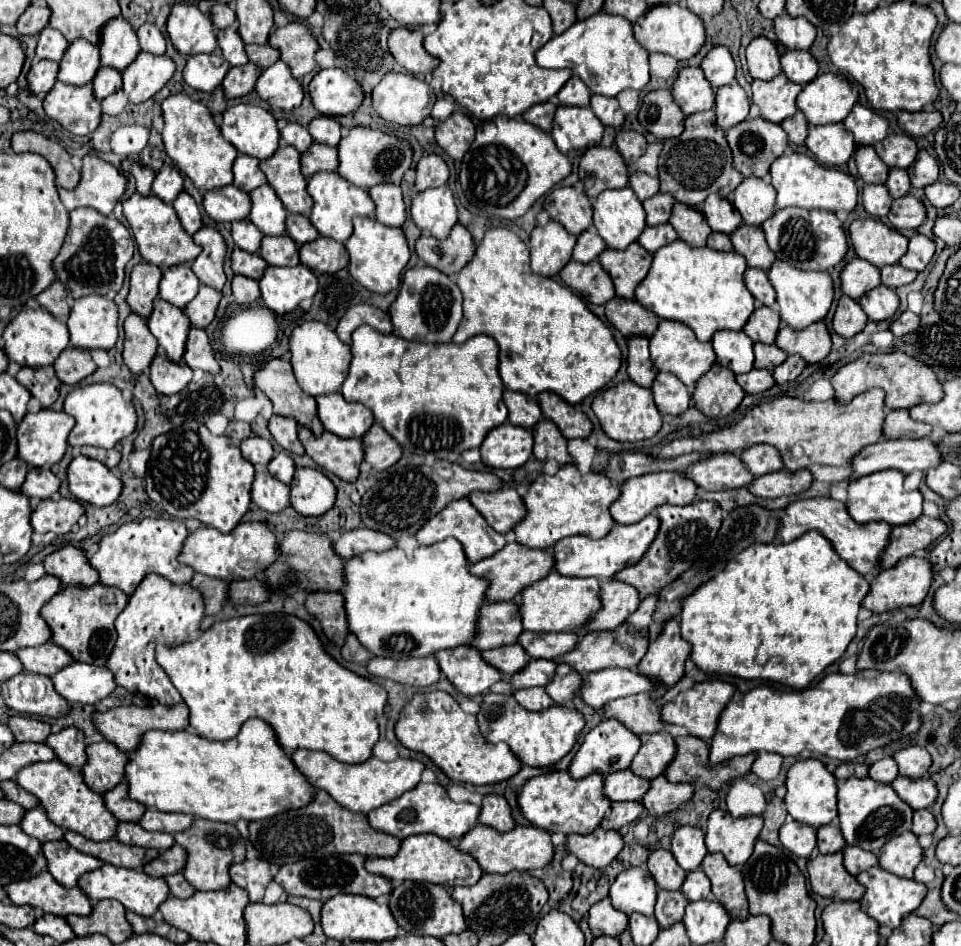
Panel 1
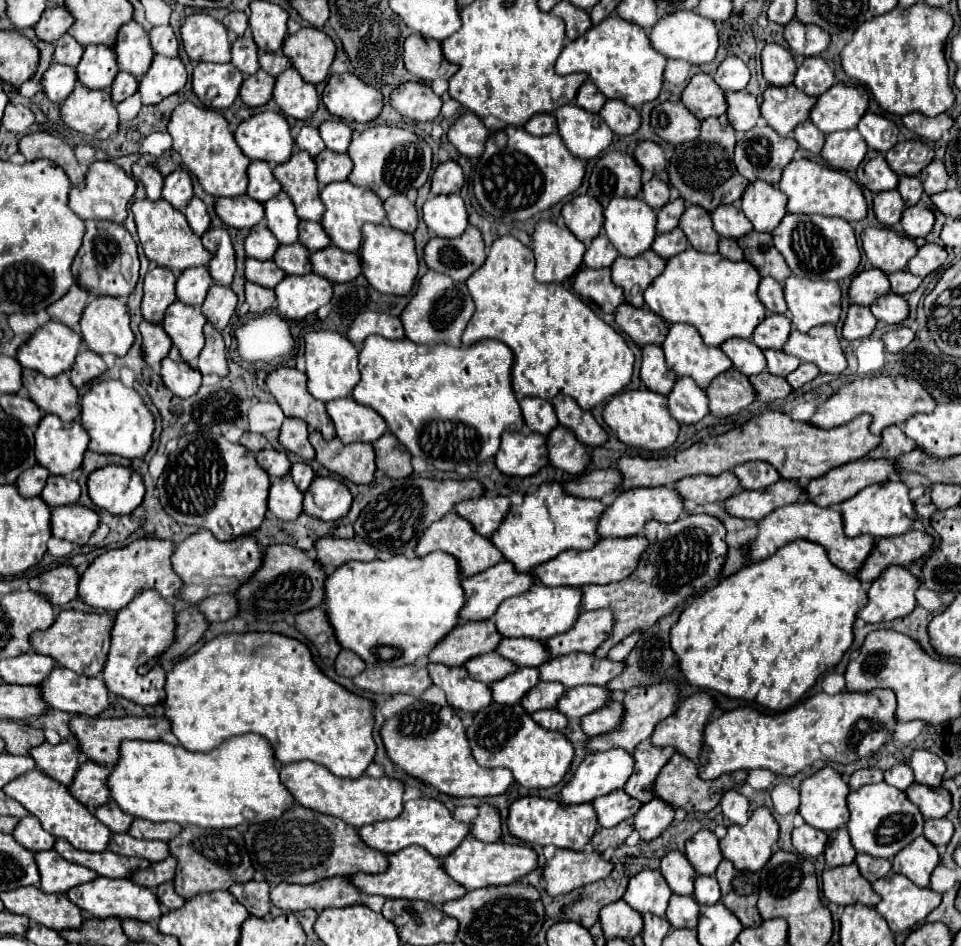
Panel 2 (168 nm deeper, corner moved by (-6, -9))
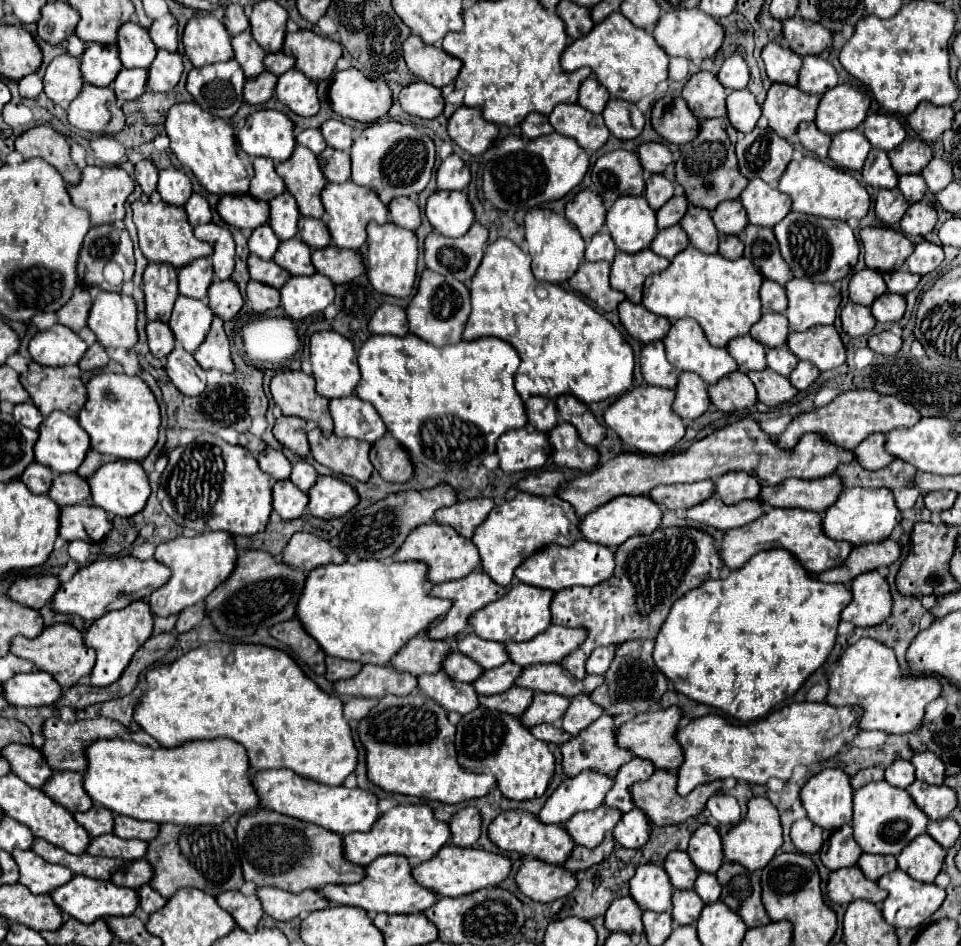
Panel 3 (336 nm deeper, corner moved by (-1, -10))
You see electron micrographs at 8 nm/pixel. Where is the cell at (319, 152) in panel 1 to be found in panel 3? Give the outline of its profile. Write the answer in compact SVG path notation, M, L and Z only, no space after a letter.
M325 148L319 156L319 166L327 182L347 182L351 176L351 160L347 152Z

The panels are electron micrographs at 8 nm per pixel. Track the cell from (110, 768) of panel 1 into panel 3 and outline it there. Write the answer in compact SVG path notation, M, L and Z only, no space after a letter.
M55 772L43 786L43 792L71 812L87 812L93 806L93 800L85 792L83 780L85 774L79 772Z

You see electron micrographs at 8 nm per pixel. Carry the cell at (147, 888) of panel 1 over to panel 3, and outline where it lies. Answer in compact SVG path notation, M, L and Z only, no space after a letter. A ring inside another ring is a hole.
M73 876L71 882L53 890L51 898L61 908L63 914L67 914L83 924L91 924L105 916L131 916L139 906L137 890L125 888L125 886L115 886L111 880L95 880L95 878L87 878L87 876ZM91 910L113 910L113 914L101 914L101 912L91 912ZM117 910L131 910L131 912L117 912Z

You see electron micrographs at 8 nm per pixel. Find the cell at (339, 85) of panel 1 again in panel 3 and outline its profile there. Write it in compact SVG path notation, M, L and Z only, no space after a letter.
M357 68L335 72L329 102L335 114L357 122L375 122L393 104L389 86L365 78Z

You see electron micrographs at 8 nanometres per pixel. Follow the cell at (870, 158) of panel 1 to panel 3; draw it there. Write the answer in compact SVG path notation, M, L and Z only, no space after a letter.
M871 150L869 156L867 156L867 160L865 160L865 166L861 170L861 176L875 190L895 188L897 186L897 174L895 174L895 170L889 164L887 152Z

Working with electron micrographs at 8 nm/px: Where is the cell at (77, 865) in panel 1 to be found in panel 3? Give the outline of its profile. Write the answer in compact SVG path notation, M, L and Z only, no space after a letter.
M15 850L11 852L19 866L19 882L27 886L33 894L51 894L55 888L67 884L73 874L59 864L49 864L33 850Z

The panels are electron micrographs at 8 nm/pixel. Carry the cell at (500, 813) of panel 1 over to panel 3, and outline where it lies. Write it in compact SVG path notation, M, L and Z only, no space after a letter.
M475 806L461 808L449 822L455 846L473 846L481 836L481 812Z

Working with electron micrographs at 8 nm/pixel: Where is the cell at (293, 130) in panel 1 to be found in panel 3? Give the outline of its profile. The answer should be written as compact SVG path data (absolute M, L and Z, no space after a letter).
M303 130L297 134L297 144L309 148L313 154L321 154L325 150L325 140L319 130Z

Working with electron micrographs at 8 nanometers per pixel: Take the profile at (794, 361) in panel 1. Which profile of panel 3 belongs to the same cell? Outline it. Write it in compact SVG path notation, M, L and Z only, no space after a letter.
M799 362L797 368L789 374L789 380L797 390L807 390L817 380L819 374L821 372L811 362Z

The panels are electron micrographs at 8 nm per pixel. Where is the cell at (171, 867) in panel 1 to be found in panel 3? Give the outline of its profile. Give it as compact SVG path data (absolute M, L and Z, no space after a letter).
M135 860L127 862L123 870L115 872L111 876L111 882L117 886L127 886L139 890L143 884L149 884L153 880L153 866L147 864L147 860Z

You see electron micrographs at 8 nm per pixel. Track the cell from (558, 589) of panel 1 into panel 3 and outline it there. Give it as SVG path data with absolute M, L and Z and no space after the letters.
M515 584L509 588L509 592L485 608L481 608L473 618L469 620L473 632L485 640L495 640L495 642L519 642L519 640L531 640L539 632L545 632L551 626L551 600L553 592L545 588L531 588L529 584Z

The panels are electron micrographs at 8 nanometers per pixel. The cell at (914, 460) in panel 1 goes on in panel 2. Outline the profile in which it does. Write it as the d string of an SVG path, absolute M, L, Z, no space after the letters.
M858 459L848 465L836 467L828 471L824 477L812 479L804 491L808 501L820 507L838 505L868 485L882 483L896 475L896 465L892 461L874 461L874 459Z

